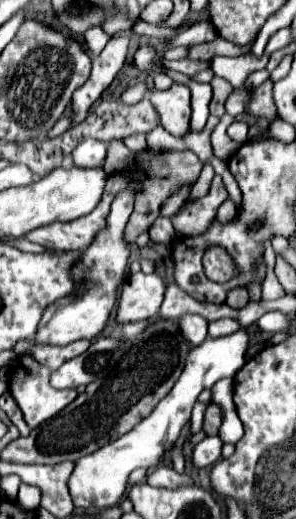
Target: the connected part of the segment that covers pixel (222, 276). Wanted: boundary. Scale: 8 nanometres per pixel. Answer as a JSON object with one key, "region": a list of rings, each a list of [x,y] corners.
{"region":[[[222,246],[206,248],[202,264],[204,264],[206,276],[214,282],[228,282],[240,274],[236,262],[232,260],[232,256]]]}

